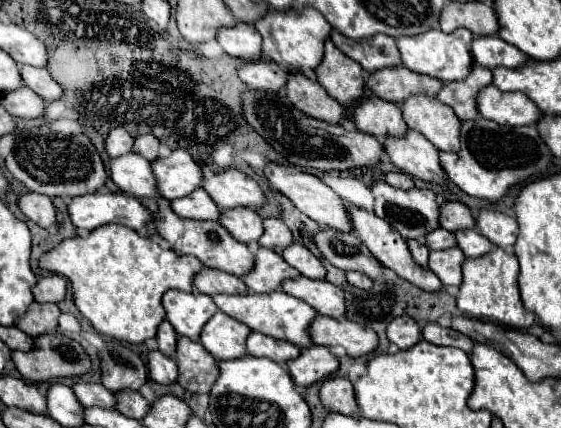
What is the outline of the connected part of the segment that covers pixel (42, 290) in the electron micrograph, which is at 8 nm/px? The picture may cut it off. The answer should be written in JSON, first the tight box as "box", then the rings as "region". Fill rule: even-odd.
{"box":[32,275,66,303],"region":[[[44,275],[32,287],[32,295],[38,303],[60,303],[66,295],[66,281],[60,275]]]}

